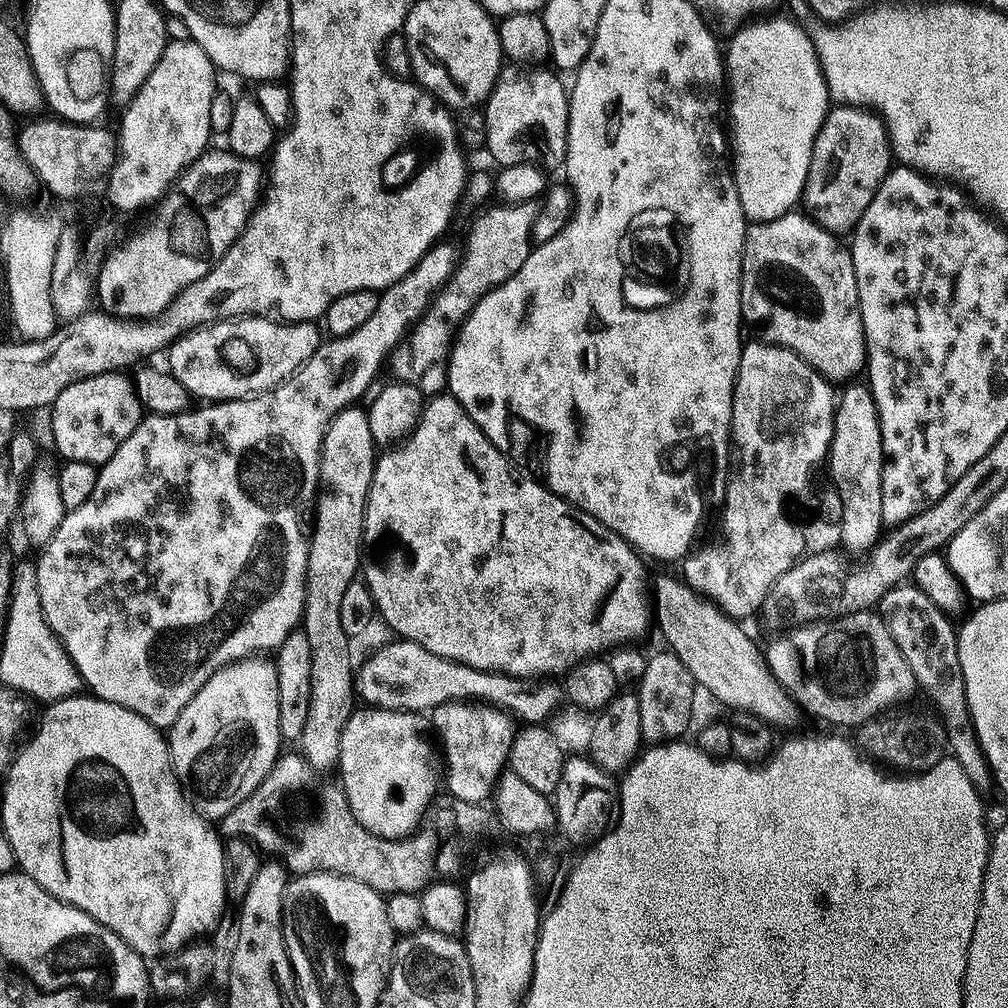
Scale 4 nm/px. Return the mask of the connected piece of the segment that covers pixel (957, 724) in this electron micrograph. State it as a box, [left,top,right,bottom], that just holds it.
[878,582,989,786]

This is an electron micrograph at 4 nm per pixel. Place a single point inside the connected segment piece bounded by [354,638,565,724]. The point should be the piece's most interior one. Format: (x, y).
(405, 677)

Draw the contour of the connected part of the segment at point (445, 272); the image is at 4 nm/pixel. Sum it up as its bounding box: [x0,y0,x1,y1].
[34,242,461,730]

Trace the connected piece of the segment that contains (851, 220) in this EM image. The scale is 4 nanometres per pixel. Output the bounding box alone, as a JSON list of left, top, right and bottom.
[802,106,893,229]

